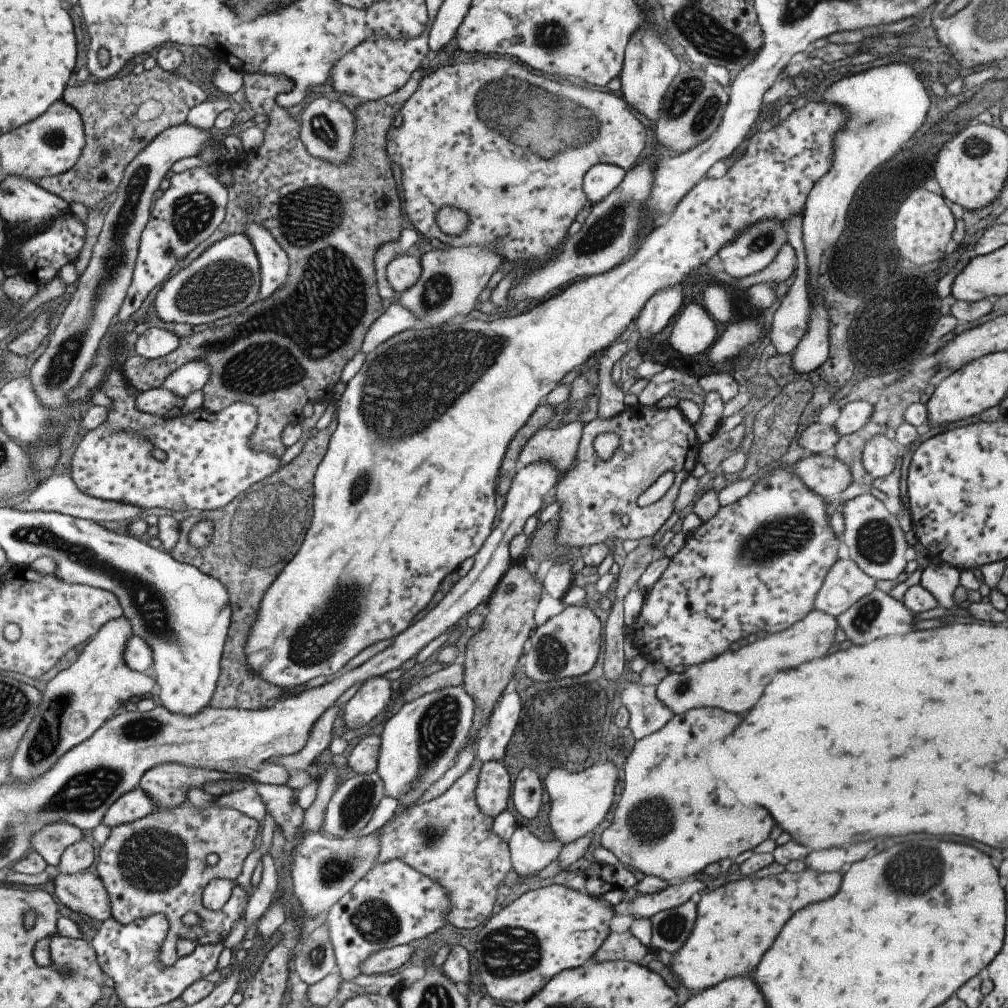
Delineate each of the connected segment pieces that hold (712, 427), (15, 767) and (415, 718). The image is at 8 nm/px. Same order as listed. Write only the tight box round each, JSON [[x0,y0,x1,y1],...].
[[692,391,724,444],[10,616,157,782],[377,686,475,809]]

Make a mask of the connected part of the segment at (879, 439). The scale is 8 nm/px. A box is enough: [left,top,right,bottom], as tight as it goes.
[863,435,902,479]

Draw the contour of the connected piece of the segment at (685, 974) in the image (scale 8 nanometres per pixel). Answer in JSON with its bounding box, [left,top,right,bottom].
[673,868,840,991]

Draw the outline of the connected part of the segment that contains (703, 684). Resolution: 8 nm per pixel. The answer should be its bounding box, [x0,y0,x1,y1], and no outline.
[655,608,838,715]

